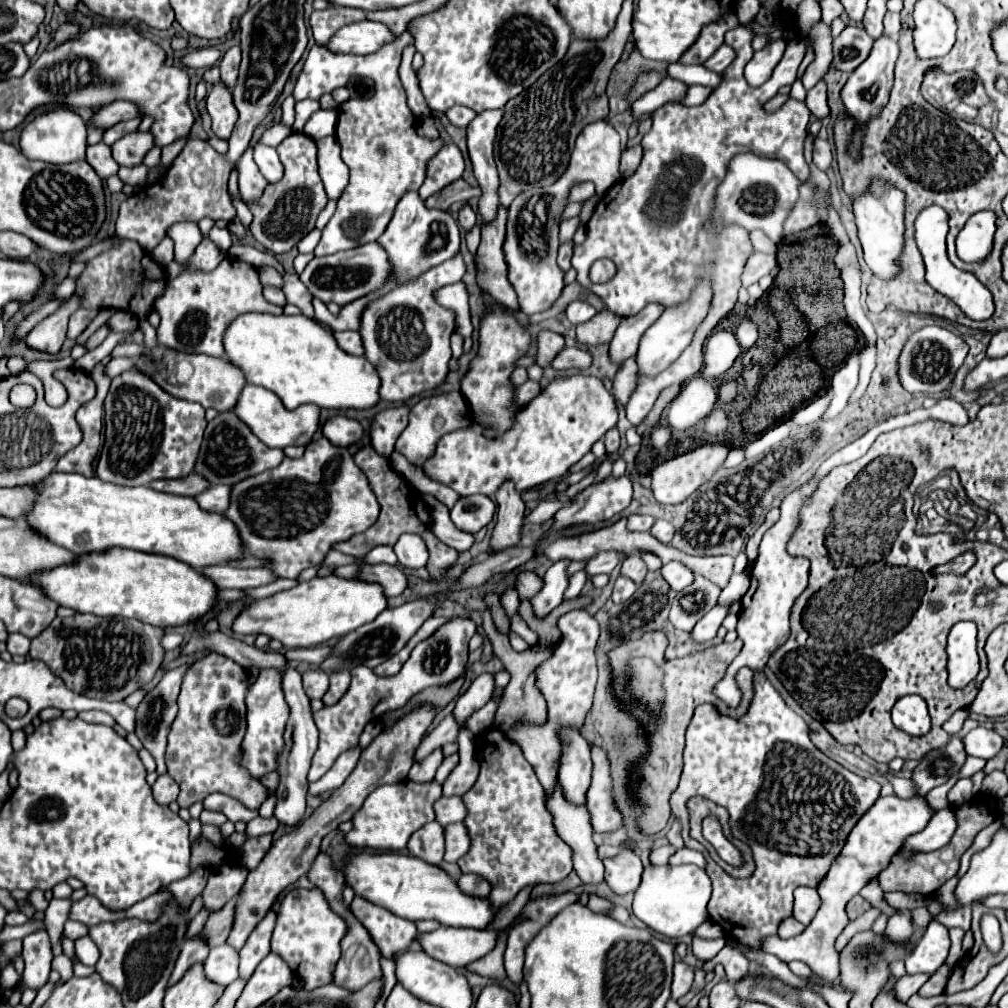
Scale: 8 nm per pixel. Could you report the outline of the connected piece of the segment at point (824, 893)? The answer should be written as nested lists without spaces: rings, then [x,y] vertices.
[[[879,797],[875,805],[859,819],[851,835],[847,837],[847,845],[843,847],[839,859],[835,859],[831,871],[825,875],[823,883],[819,883],[817,891],[823,899],[821,909],[817,911],[815,919],[811,925],[797,937],[791,939],[767,939],[763,943],[763,951],[777,955],[781,961],[803,961],[811,967],[817,979],[823,983],[831,983],[839,977],[839,959],[835,951],[835,939],[850,922],[845,907],[849,900],[874,877],[886,869],[891,863],[891,857],[903,847],[909,835],[919,833],[925,829],[925,825],[931,821],[935,815],[935,809],[927,803],[927,797],[911,797],[911,799],[901,799],[901,797]]]

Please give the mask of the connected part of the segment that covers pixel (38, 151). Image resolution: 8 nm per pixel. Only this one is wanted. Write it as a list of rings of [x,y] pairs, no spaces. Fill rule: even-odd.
[[[59,107],[53,109],[49,113],[43,113],[39,117],[35,117],[29,125],[25,125],[23,133],[21,133],[21,153],[31,159],[31,161],[47,161],[47,163],[71,163],[75,159],[83,159],[85,157],[85,123],[83,119],[69,107]]]

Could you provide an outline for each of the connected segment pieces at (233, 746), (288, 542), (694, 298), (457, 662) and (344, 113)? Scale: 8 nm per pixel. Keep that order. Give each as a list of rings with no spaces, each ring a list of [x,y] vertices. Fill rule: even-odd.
[[[211,653],[185,671],[183,683],[181,683],[181,693],[177,699],[179,713],[173,721],[173,727],[169,733],[169,743],[167,743],[167,753],[165,753],[167,773],[181,787],[181,793],[177,799],[179,807],[191,807],[193,803],[203,801],[211,793],[229,795],[251,811],[257,811],[259,805],[267,799],[269,789],[265,785],[261,785],[257,779],[251,779],[247,775],[247,771],[243,771],[243,767],[237,765],[239,747],[241,747],[245,727],[247,727],[247,723],[245,723],[245,695],[249,689],[247,683],[249,683],[249,677],[247,677],[245,667],[241,667],[239,663],[235,663],[233,659],[229,659],[221,653]]]
[[[319,437],[305,447],[301,459],[285,457],[275,471],[237,483],[225,515],[237,525],[245,553],[271,559],[269,569],[279,577],[297,579],[307,567],[319,565],[335,543],[369,529],[377,521],[379,505],[351,453]]]
[[[705,281],[693,291],[693,295],[691,295],[691,299],[687,303],[683,303],[679,307],[669,307],[669,309],[663,311],[663,315],[643,333],[643,337],[639,341],[639,351],[637,351],[639,373],[657,375],[657,371],[663,371],[665,367],[669,367],[683,353],[683,349],[691,343],[695,327],[707,315],[709,299],[711,299],[711,289],[709,289],[709,283]]]
[[[449,619],[431,639],[421,641],[413,651],[409,661],[403,665],[403,669],[393,675],[391,679],[379,679],[373,671],[367,671],[367,667],[357,667],[351,671],[351,687],[343,695],[343,699],[331,707],[323,707],[321,711],[313,713],[313,721],[319,729],[319,749],[313,755],[313,763],[309,769],[309,781],[319,781],[335,763],[335,759],[357,747],[359,735],[363,733],[365,725],[373,721],[375,717],[381,717],[387,711],[397,711],[405,707],[405,703],[417,695],[419,691],[427,687],[445,687],[461,677],[465,677],[467,671],[467,655],[469,655],[469,639],[475,635],[475,623],[471,619]]]
[[[405,29],[395,39],[395,43],[381,47],[381,51],[377,53],[343,55],[333,53],[327,47],[313,45],[305,59],[303,71],[298,76],[293,91],[293,97],[297,101],[319,99],[324,90],[347,85],[349,77],[375,81],[373,97],[350,98],[339,107],[337,139],[341,143],[341,157],[351,169],[351,179],[343,195],[339,197],[335,215],[323,229],[321,241],[315,247],[315,257],[331,255],[343,249],[347,251],[369,241],[377,241],[389,225],[399,199],[409,189],[419,189],[423,185],[427,175],[427,163],[445,145],[441,139],[427,139],[417,135],[417,119],[407,105],[407,95],[399,81],[401,53],[407,45],[413,45],[413,35],[409,29]]]

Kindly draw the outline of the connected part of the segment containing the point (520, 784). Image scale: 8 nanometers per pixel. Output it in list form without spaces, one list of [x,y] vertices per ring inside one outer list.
[[[489,729],[479,737],[479,747],[487,755],[477,755],[481,765],[479,779],[463,795],[467,807],[463,823],[471,847],[459,859],[459,867],[463,873],[477,873],[489,879],[493,885],[489,899],[501,907],[513,901],[523,887],[565,879],[573,867],[573,851],[555,833],[553,815],[545,805],[545,791],[519,745],[505,737],[503,731]]]

